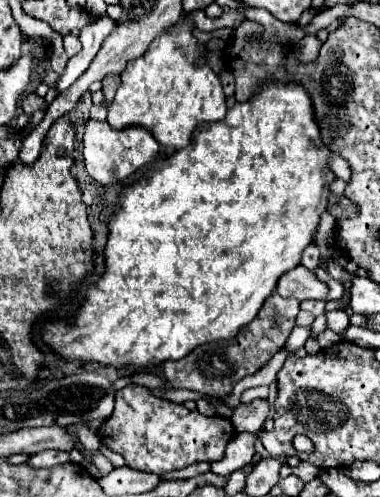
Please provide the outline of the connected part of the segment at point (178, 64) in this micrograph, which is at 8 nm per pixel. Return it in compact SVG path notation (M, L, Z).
M185 20L173 24L161 36L157 36L149 50L131 60L121 72L121 86L115 100L107 106L107 122L115 130L129 126L147 128L153 138L173 150L187 148L195 126L201 120L223 120L227 106L219 78L205 64L205 48L191 36L193 26Z

